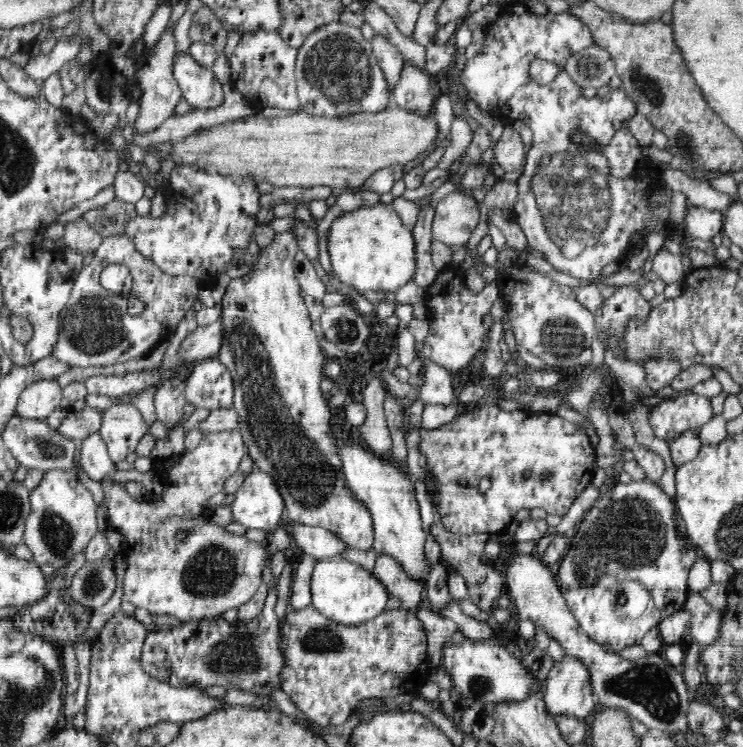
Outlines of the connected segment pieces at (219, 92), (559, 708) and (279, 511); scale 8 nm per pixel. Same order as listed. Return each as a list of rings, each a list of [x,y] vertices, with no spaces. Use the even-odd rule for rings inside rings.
[[[189,51],[174,57],[172,73],[181,88],[184,101],[192,108],[210,109],[224,103],[225,86],[216,79],[211,68],[199,66],[189,55]]]
[[[567,656],[553,663],[546,680],[545,711],[552,719],[556,716],[589,718],[594,708],[589,670],[579,660]]]
[[[254,470],[234,494],[232,518],[246,528],[259,528],[268,535],[280,526],[284,514],[283,498],[268,474]]]

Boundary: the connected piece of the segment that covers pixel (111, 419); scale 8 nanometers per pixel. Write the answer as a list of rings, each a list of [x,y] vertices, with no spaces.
[[[113,404],[103,410],[99,434],[113,460],[124,459],[136,450],[136,446],[149,432],[149,425],[142,413],[131,404]]]

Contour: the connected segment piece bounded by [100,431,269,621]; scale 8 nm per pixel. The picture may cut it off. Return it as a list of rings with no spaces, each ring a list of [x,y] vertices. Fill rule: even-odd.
[[[219,431],[216,433],[204,433],[202,434],[201,442],[194,448],[194,450],[183,450],[173,458],[164,459],[157,464],[158,472],[165,476],[165,480],[168,481],[168,486],[164,488],[164,495],[158,500],[152,500],[150,497],[142,502],[137,502],[127,493],[125,484],[115,482],[110,475],[106,475],[100,481],[104,492],[104,505],[108,509],[108,524],[113,525],[123,535],[123,553],[127,563],[126,572],[123,579],[123,595],[122,600],[132,602],[136,608],[144,608],[149,610],[152,616],[159,614],[171,614],[180,621],[190,620],[210,620],[212,618],[221,617],[226,610],[232,610],[232,608],[240,608],[243,604],[246,604],[255,594],[257,588],[260,586],[260,580],[262,580],[262,569],[264,563],[268,562],[268,540],[267,541],[252,541],[245,537],[245,535],[235,535],[229,533],[226,527],[216,526],[211,522],[211,517],[207,510],[207,504],[213,495],[223,492],[223,486],[226,480],[233,474],[238,472],[238,466],[240,466],[240,460],[244,458],[244,453],[247,452],[247,448],[243,444],[243,439],[240,434],[235,431]],[[179,532],[184,533],[184,537],[178,539]]]

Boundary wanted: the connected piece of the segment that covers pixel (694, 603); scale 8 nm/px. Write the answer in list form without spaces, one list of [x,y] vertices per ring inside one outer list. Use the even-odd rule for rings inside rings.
[[[690,592],[685,602],[685,609],[690,613],[686,634],[698,645],[712,644],[719,632],[719,613],[712,608],[700,593]]]

